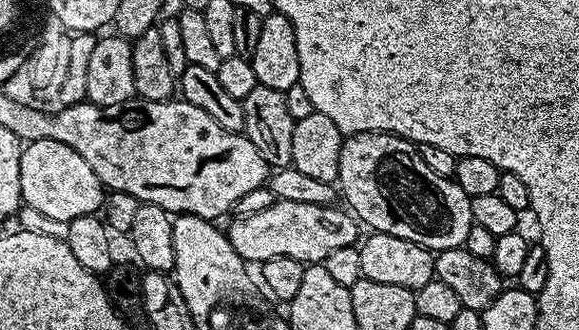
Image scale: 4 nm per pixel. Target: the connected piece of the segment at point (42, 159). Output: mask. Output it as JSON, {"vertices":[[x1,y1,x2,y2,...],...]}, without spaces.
{"vertices":[[37,139,23,145,18,183,22,204,30,212,49,215,49,219,70,222,79,216,98,214,105,200,105,186,97,179,93,167,73,147,57,143,57,139]]}

